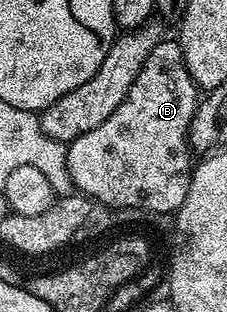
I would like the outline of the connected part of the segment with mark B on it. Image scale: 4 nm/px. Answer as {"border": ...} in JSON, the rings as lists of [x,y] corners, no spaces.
{"border":[[[174,37],[163,38],[162,43],[148,53],[144,69],[140,69],[140,77],[132,81],[128,97],[120,101],[120,109],[116,109],[108,121],[96,125],[96,129],[84,133],[84,137],[76,137],[68,144],[66,164],[73,186],[95,204],[131,207],[153,214],[178,212],[190,188],[190,126],[199,102],[200,88],[188,71],[179,40]]]}

